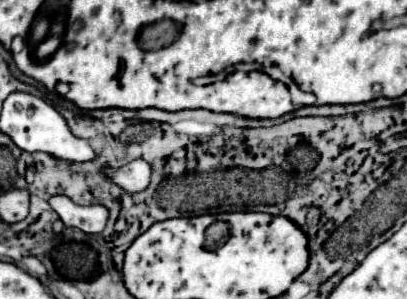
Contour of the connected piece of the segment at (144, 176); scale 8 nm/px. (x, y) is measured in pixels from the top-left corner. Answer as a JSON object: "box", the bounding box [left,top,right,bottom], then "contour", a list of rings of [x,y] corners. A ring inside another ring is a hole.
{"box":[104,159,150,193],"contour":[[[136,159],[116,171],[112,171],[112,167],[108,167],[108,171],[104,171],[104,175],[108,175],[108,179],[112,179],[112,183],[116,183],[120,189],[124,189],[128,193],[138,193],[138,191],[144,191],[150,183],[150,165],[142,159]]]}

